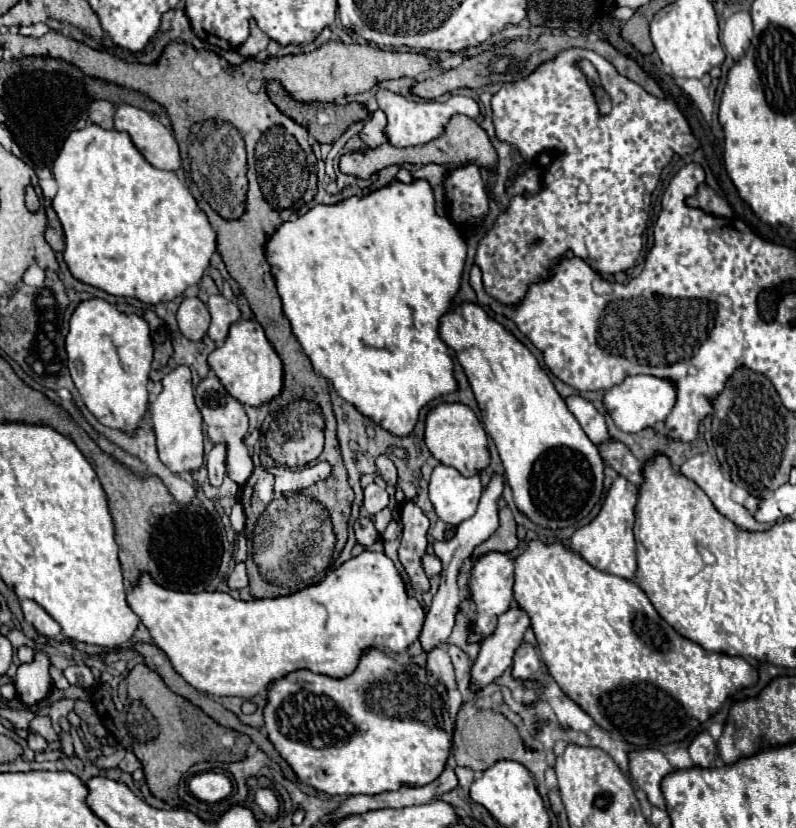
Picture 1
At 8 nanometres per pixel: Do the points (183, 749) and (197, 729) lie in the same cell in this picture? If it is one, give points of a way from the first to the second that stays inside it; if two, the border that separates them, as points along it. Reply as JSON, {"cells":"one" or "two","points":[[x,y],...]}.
{"cells":"one","points":[[190,740]]}

